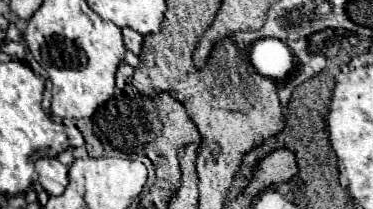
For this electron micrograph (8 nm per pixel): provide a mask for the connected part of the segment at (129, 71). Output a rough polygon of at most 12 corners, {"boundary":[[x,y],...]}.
{"boundary":[[121,62],[117,68],[117,86],[131,80],[135,68]]}

